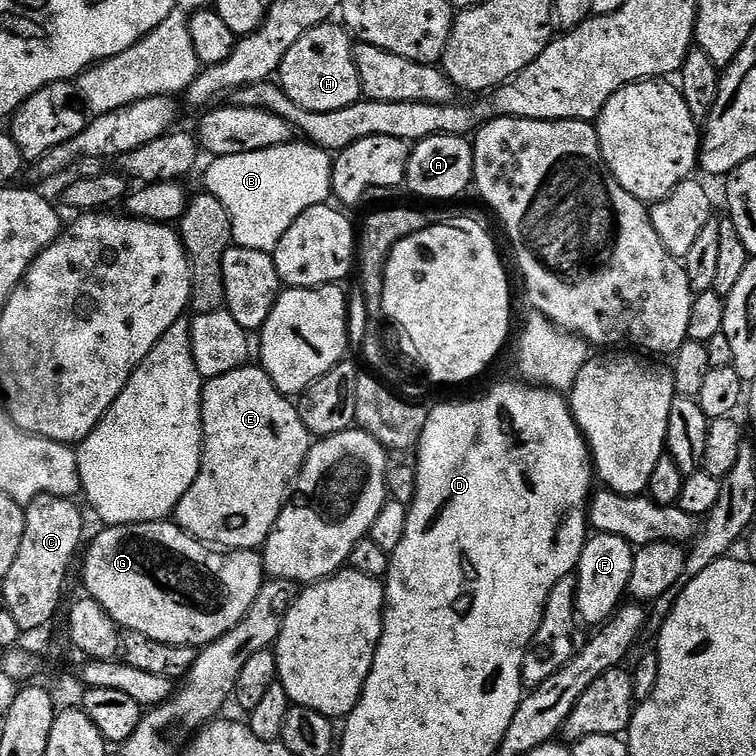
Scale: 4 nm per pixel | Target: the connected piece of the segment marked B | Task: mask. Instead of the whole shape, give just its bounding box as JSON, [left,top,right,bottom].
[204,142,332,253]

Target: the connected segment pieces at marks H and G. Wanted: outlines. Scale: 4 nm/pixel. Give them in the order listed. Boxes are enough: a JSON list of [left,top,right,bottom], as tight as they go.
[[278,22,361,112],[83,520,266,646]]

